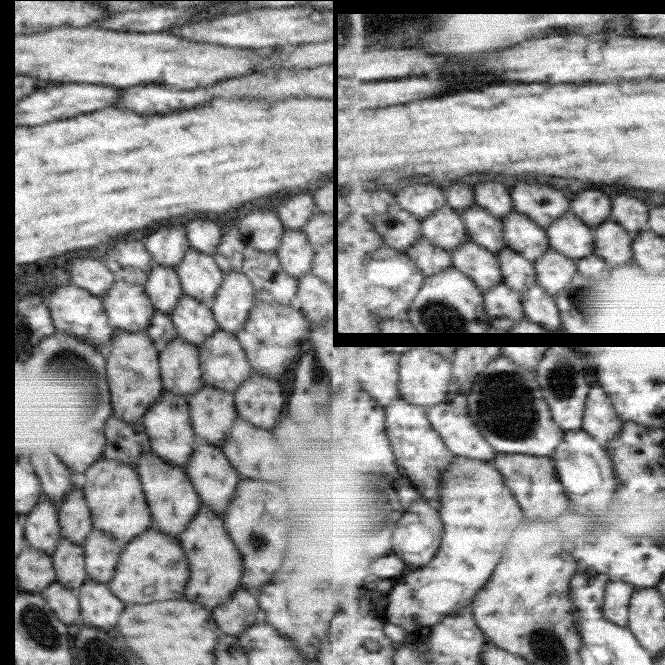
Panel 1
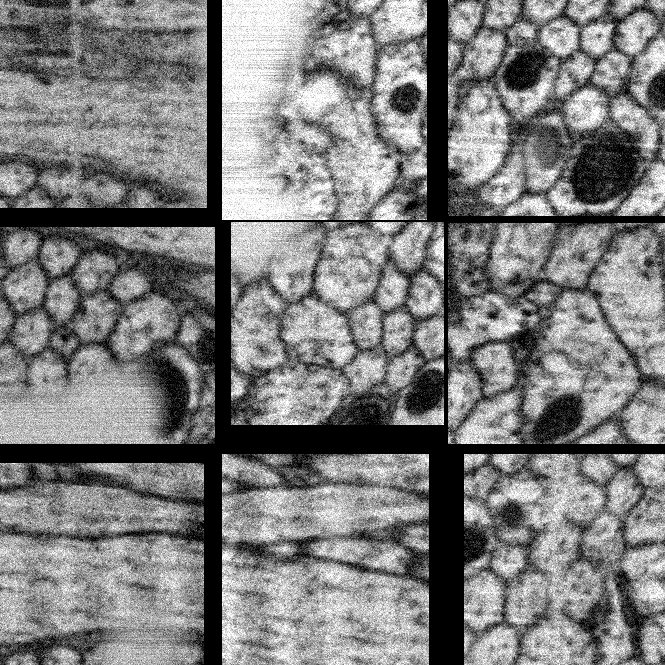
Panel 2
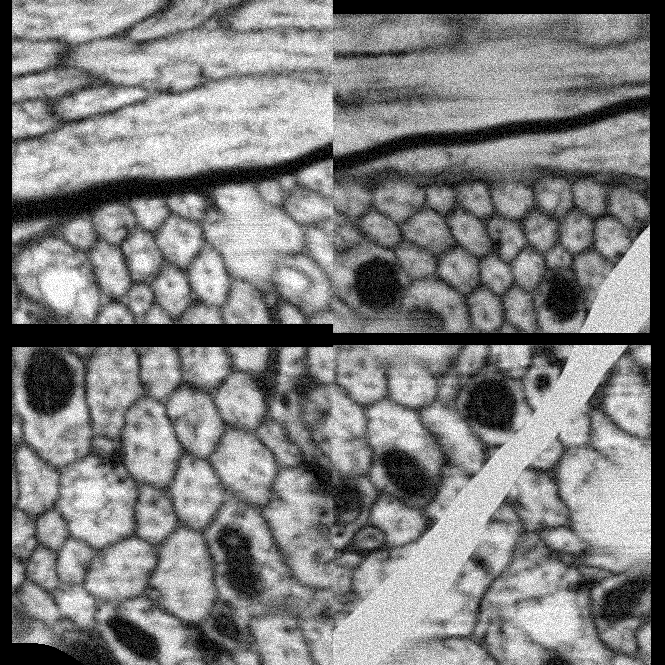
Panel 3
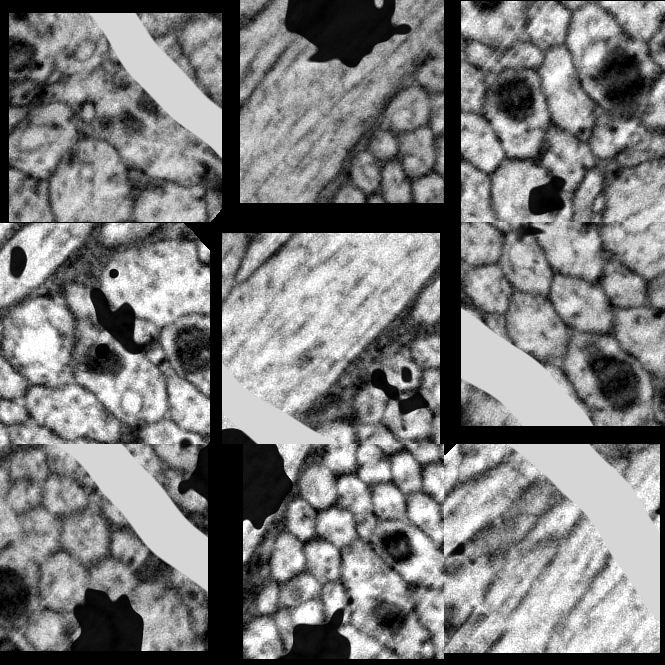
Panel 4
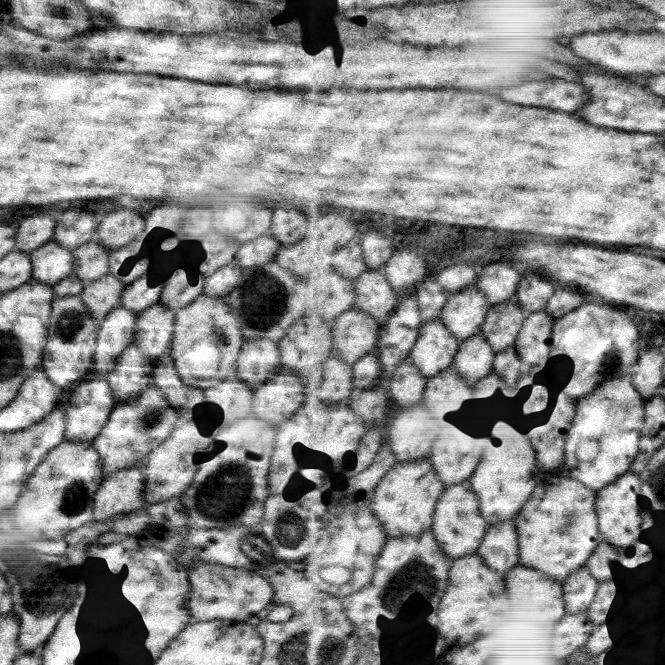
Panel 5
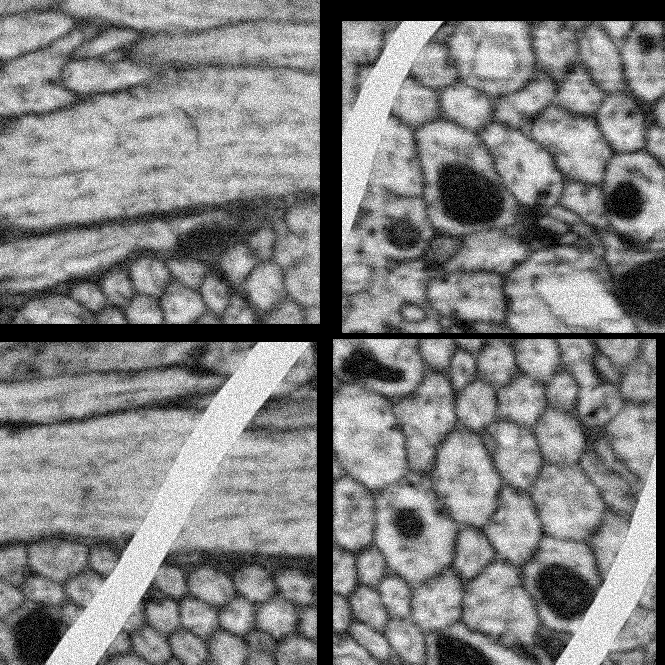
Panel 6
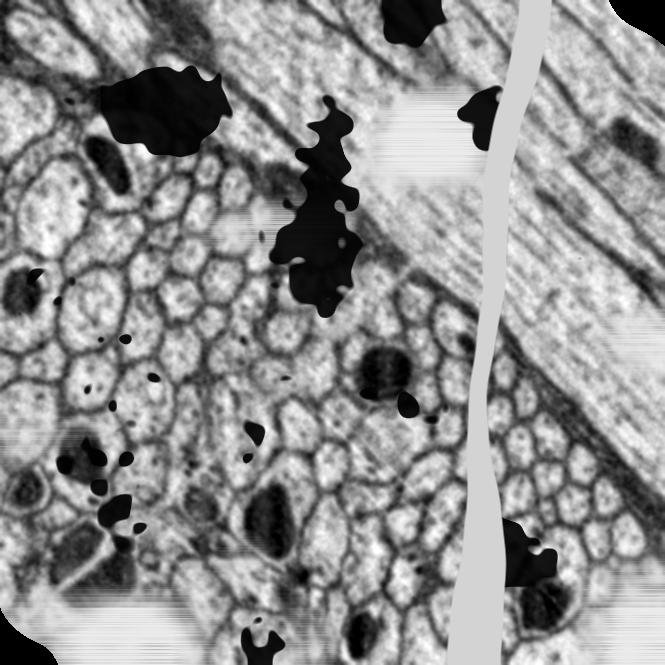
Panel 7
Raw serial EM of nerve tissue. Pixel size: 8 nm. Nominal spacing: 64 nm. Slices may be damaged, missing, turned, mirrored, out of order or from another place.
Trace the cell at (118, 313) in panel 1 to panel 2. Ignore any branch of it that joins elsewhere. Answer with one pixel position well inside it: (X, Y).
(95, 316)

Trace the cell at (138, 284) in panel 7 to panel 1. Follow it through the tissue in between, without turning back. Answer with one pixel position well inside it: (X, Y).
(180, 363)

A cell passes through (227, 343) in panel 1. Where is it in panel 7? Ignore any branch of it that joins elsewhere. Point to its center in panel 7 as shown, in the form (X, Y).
(180, 298)

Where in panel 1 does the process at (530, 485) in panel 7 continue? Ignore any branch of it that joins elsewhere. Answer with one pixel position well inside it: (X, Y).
(556, 271)

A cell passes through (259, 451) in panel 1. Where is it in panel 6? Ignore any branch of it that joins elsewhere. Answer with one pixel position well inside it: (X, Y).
(569, 505)

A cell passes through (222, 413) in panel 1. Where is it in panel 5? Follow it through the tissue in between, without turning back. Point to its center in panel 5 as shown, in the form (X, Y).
(454, 454)

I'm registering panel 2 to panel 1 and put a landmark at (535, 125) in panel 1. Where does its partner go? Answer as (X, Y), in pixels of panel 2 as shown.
(116, 573)

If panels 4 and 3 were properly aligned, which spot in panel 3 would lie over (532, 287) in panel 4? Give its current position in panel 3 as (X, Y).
(213, 448)

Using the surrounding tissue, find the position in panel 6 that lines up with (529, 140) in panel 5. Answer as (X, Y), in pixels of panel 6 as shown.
(110, 124)

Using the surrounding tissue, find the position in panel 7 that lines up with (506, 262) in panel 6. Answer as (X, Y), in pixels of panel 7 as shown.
(253, 594)

